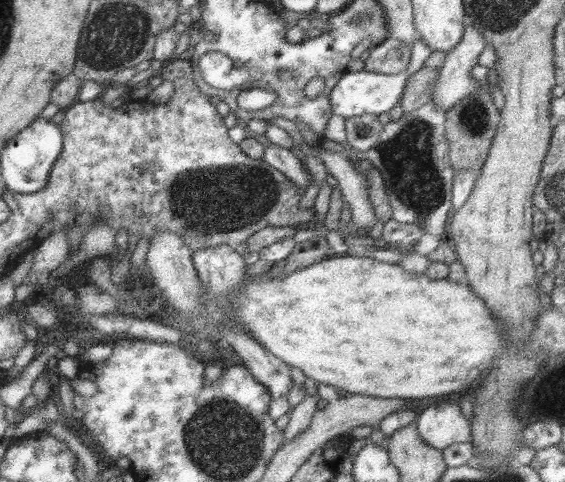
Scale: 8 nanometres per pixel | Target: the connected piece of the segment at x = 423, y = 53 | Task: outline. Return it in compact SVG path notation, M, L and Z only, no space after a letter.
M416 34L411 44L411 57L409 58L408 67L406 71L396 75L382 75L376 72L348 72L334 84L334 88L329 92L329 104L331 114L341 116L343 119L352 118L354 116L375 114L379 115L381 112L388 112L400 100L400 95L406 86L406 80L423 68L423 63L428 54L432 51L423 43L422 38Z

